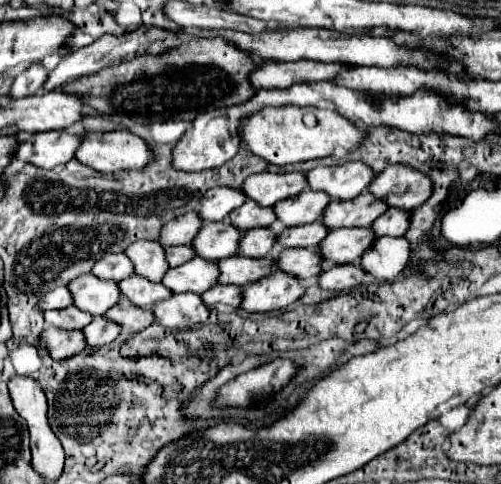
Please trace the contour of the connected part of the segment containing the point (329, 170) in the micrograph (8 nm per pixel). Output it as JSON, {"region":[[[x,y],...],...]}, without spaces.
{"region":[[[351,161],[337,167],[315,167],[305,179],[313,191],[325,191],[331,199],[355,199],[371,183],[375,173],[361,161]]]}

